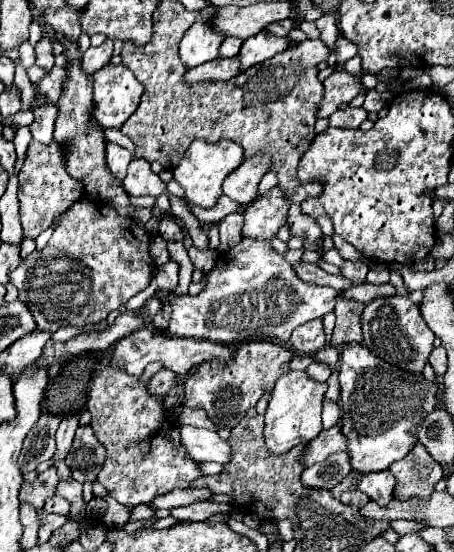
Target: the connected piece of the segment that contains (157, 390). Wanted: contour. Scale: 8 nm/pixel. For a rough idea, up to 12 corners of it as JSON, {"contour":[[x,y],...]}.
{"contour":[[163,368],[148,382],[148,392],[164,397],[177,381]]}

